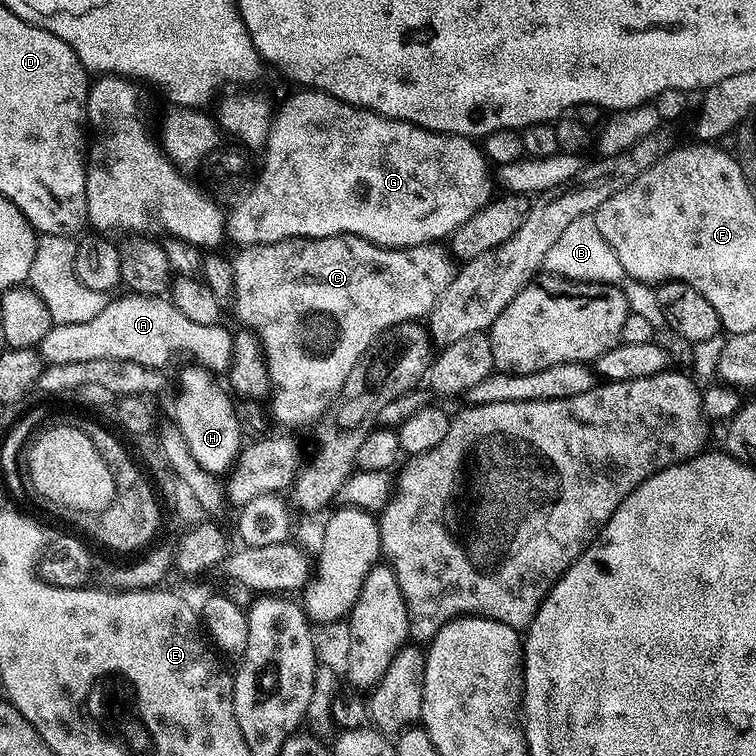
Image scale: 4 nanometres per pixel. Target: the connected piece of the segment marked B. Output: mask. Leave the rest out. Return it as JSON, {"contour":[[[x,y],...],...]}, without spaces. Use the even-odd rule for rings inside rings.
{"contour":[[[595,215],[579,216],[558,234],[558,242],[550,246],[544,259],[544,268],[553,276],[563,276],[566,280],[578,280],[585,284],[615,284],[622,294],[626,294],[628,311],[638,314],[650,321],[654,330],[665,327],[662,318],[662,306],[658,306],[656,288],[651,284],[644,284],[641,280],[629,280],[622,270],[622,262],[618,262],[618,254],[610,250],[610,242],[598,234]]]}

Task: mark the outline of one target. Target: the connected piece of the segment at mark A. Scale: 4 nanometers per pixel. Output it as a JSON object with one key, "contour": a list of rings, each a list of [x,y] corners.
{"contour":[[[125,294],[121,300],[109,299],[108,304],[102,310],[102,314],[90,318],[90,322],[74,322],[73,324],[53,324],[52,328],[42,338],[38,345],[38,351],[48,364],[86,362],[90,359],[120,359],[133,360],[140,363],[146,369],[163,369],[164,363],[171,356],[179,352],[189,352],[196,356],[195,360],[199,365],[207,368],[214,374],[224,374],[232,362],[232,332],[224,329],[223,323],[199,324],[190,322],[182,310],[172,303],[171,299],[163,295],[135,295]]]}

